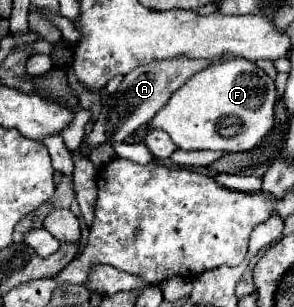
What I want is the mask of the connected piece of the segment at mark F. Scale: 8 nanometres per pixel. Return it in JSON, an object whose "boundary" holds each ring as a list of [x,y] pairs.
{"boundary":[[[230,58],[210,64],[206,70],[194,74],[170,100],[166,106],[150,120],[148,130],[164,130],[170,134],[180,150],[224,150],[224,152],[244,152],[254,148],[274,124],[274,104],[278,100],[276,86],[272,78],[260,70],[254,62],[246,58]]]}

